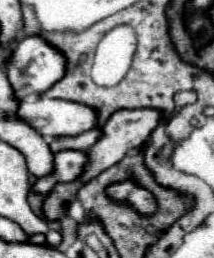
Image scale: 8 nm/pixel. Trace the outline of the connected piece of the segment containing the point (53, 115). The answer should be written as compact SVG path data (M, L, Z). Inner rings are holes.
M27 95L21 101L19 117L37 129L43 137L77 137L97 127L95 111L85 103L49 99L45 95Z

